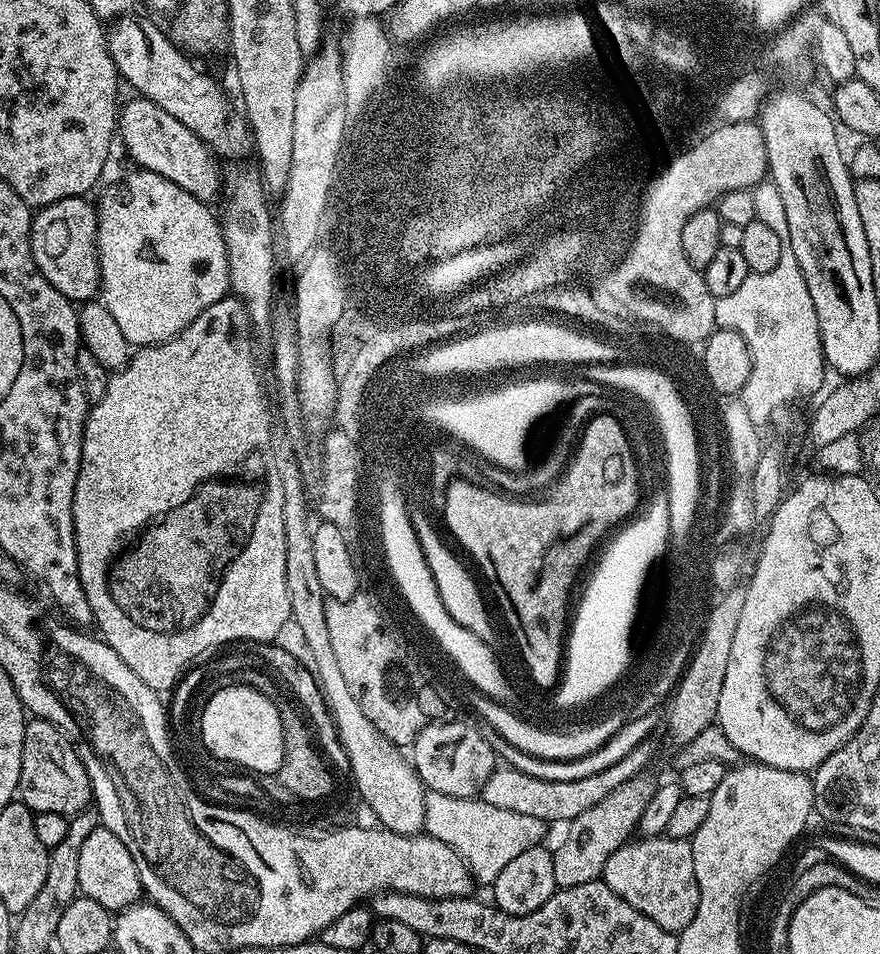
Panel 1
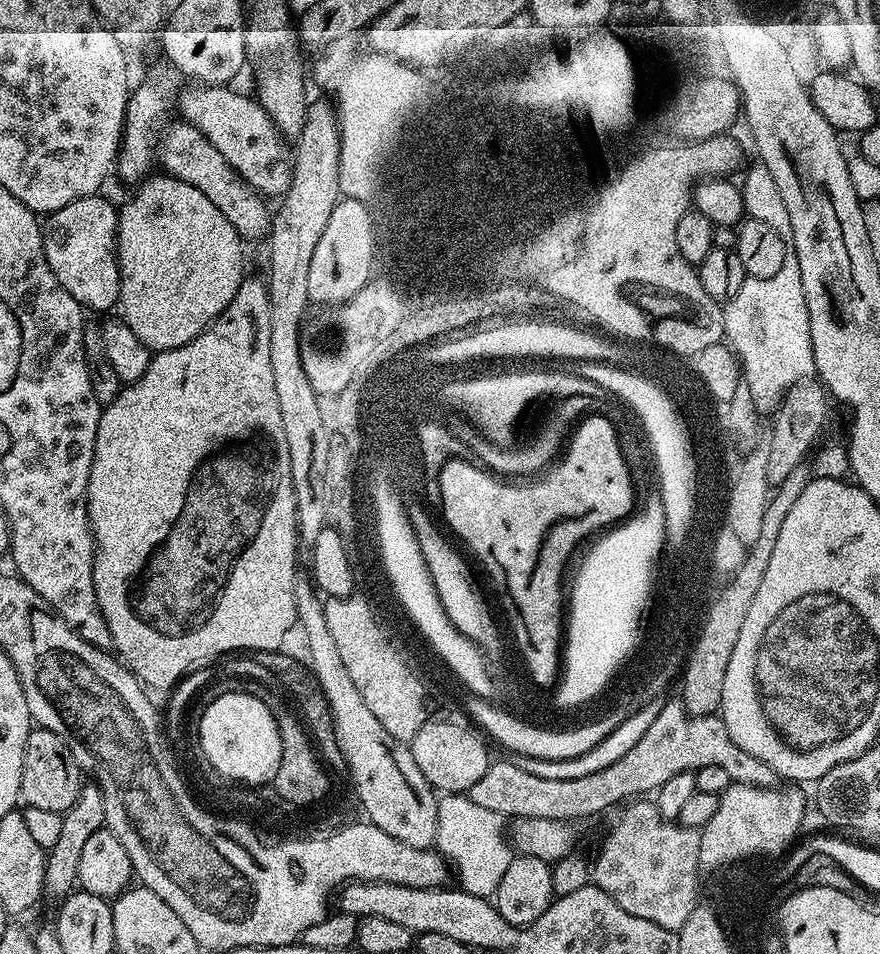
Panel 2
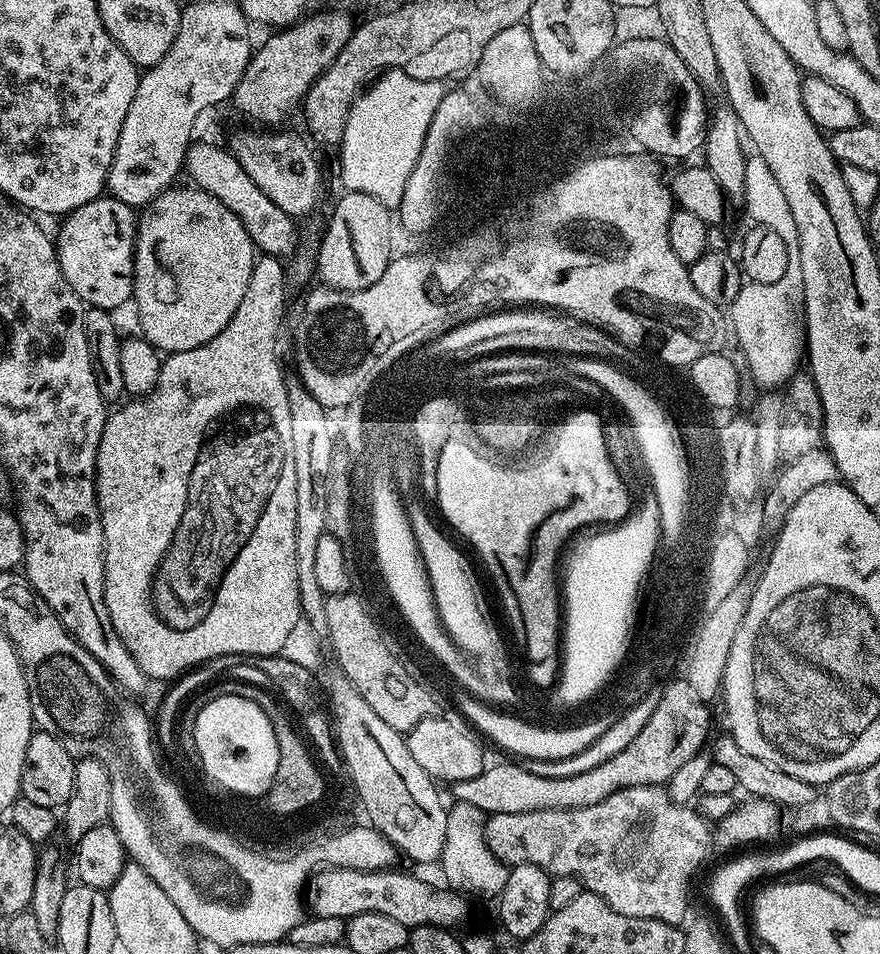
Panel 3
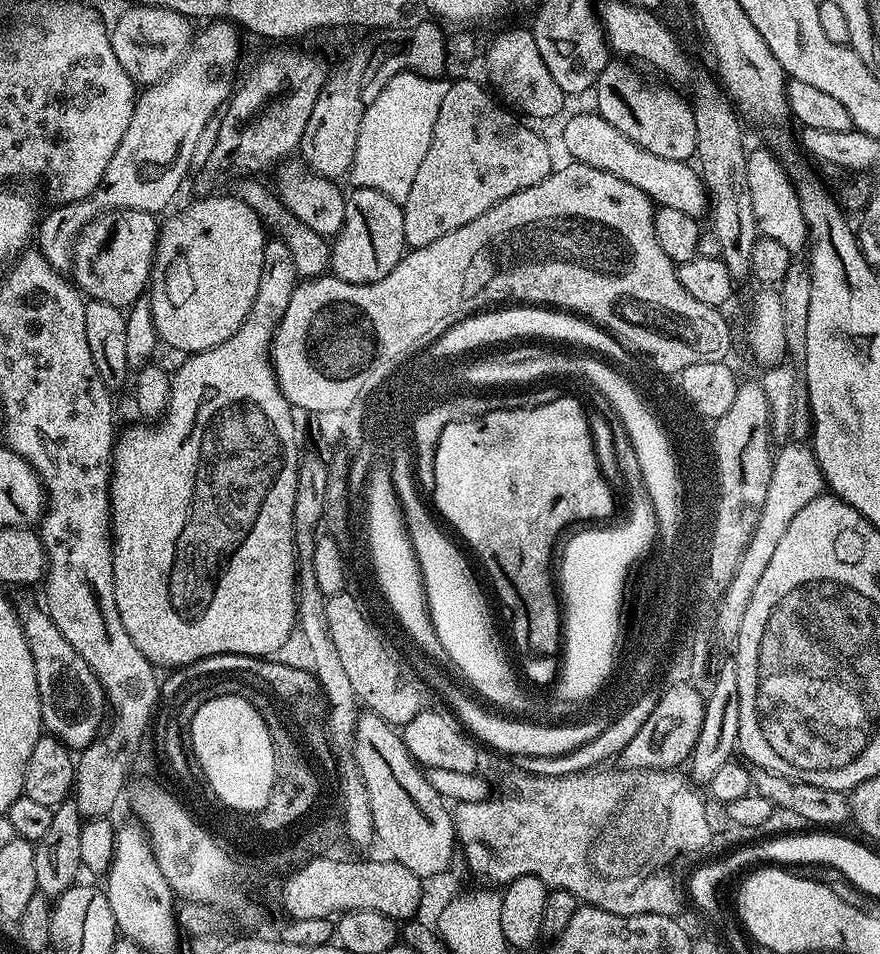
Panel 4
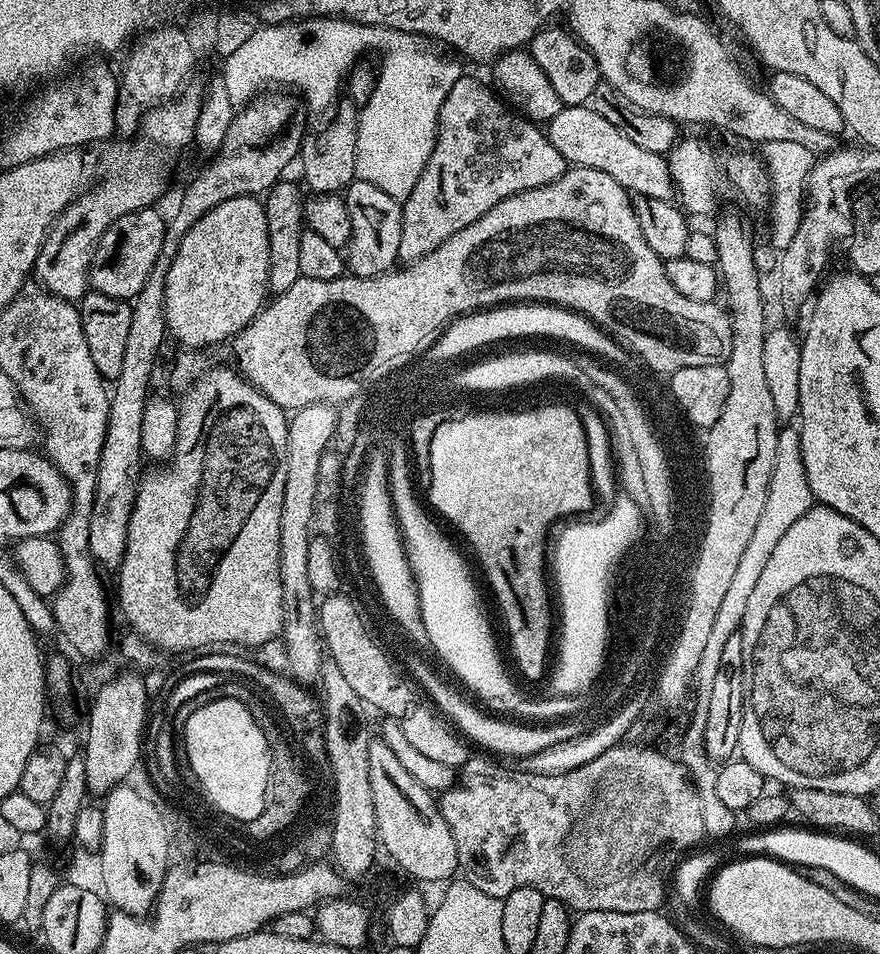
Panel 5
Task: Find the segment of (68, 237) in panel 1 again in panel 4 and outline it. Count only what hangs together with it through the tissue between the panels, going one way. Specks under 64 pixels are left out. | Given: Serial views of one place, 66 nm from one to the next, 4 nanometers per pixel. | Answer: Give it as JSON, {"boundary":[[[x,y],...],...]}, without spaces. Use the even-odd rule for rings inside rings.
{"boundary":[[[114,208],[111,212],[101,212],[80,231],[76,243],[72,245],[71,279],[88,300],[110,302],[110,306],[121,310],[130,309],[137,299],[145,295],[150,283],[157,235],[158,220],[151,212],[122,210],[121,208]]]}

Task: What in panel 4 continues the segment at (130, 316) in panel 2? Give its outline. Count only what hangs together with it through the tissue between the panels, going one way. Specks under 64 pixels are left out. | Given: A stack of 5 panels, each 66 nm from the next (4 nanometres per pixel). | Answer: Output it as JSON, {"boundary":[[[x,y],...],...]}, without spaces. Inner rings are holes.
{"boundary":[[[204,194],[196,198],[200,200],[186,205],[177,216],[170,217],[165,224],[163,221],[158,228],[156,252],[152,258],[152,275],[146,289],[146,297],[152,311],[152,322],[159,336],[159,343],[164,346],[169,344],[170,347],[177,348],[180,354],[210,350],[214,346],[226,342],[226,338],[233,336],[244,325],[244,319],[252,312],[254,294],[258,294],[258,282],[262,278],[262,270],[264,269],[264,250],[266,247],[266,229],[264,224],[254,214],[254,210],[250,206],[246,206],[246,202],[240,200],[239,196],[235,194],[229,194],[229,196],[212,195],[216,194]]]}

